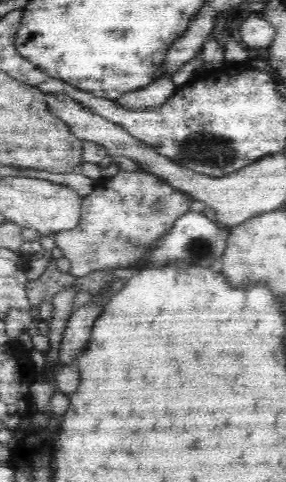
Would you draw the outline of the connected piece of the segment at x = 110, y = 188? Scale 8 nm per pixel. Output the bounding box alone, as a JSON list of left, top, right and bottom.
[55,171,193,278]

